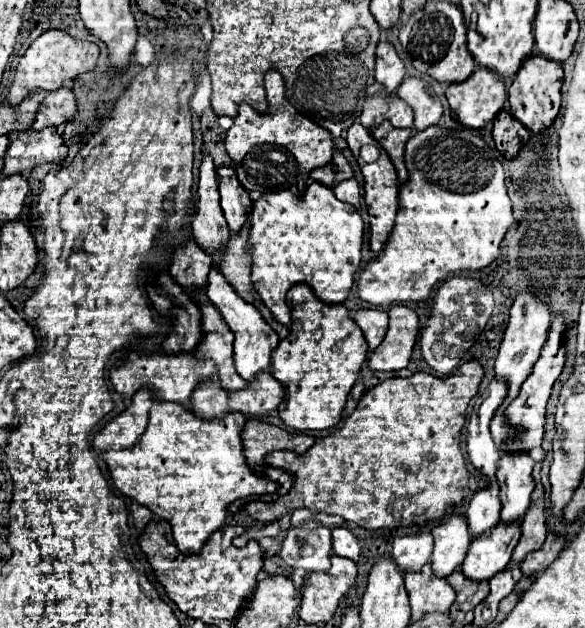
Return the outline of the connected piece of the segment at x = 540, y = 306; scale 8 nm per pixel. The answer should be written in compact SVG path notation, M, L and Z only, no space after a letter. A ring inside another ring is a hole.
M520 293L512 307L510 307L510 319L508 319L508 325L506 325L506 331L504 331L504 337L502 337L502 343L500 343L500 351L498 351L498 357L496 357L496 377L500 379L506 379L508 381L508 397L504 399L504 403L500 405L500 409L496 411L492 423L490 423L490 431L492 431L492 437L494 437L494 443L500 447L508 437L514 437L516 431L512 431L512 427L508 427L504 423L504 409L510 405L510 401L518 395L520 391L520 385L524 383L524 379L532 373L532 367L536 363L536 359L540 357L540 349L542 345L546 343L546 333L548 333L548 325L552 321L552 315L550 315L550 309L544 301L540 301L536 295L532 293Z

